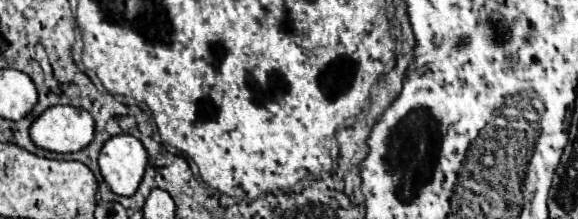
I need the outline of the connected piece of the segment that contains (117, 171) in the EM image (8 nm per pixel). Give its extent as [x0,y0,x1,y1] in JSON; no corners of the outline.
[98,135,148,197]

